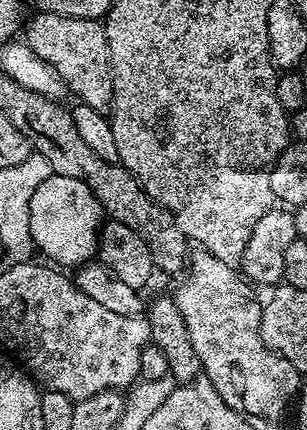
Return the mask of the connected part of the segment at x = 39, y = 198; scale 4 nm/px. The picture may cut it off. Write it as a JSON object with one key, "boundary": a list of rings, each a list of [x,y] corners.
{"boundary":[[[51,174],[47,181],[43,181],[43,185],[39,185],[39,189],[35,189],[35,193],[31,193],[33,246],[49,258],[46,260],[62,268],[76,269],[96,256],[102,226],[100,201],[95,193],[91,193],[91,189],[87,189],[87,185],[83,185],[83,181],[75,181],[75,177]]]}

